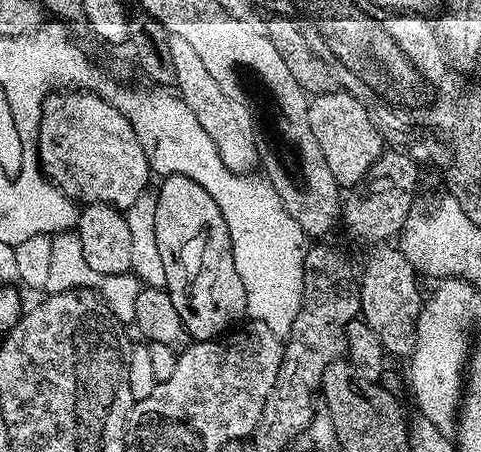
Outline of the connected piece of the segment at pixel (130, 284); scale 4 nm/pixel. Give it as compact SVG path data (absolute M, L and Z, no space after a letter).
M75 230L62 231L51 236L48 247L48 268L44 271L44 291L49 295L91 289L106 304L109 312L117 320L134 320L134 301L138 301L138 293L142 283L136 275L103 275L90 265L90 261L82 253L82 241Z

